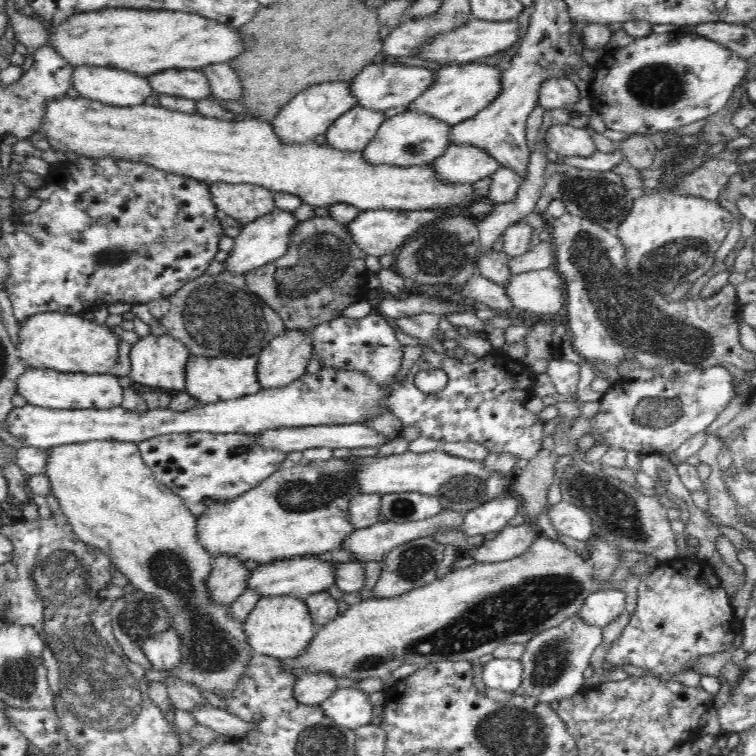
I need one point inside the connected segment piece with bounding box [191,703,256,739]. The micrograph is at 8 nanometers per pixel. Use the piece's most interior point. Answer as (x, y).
(226, 724)

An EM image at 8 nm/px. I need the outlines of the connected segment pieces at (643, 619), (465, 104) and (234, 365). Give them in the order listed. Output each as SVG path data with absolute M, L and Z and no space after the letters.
M688 556L684 558L674 558L669 561L659 561L656 568L644 575L641 578L641 584L638 588L638 602L636 602L636 608L634 612L630 615L630 619L626 627L624 628L622 634L612 643L611 647L607 650L605 656L605 666L609 668L615 668L622 664L632 664L632 666L638 666L646 672L650 672L653 676L657 676L660 680L664 681L674 681L674 676L680 674L684 670L684 666L688 664L694 664L696 658L700 656L708 656L710 654L716 654L716 652L722 652L723 650L728 650L732 648L734 644L734 639L736 638L736 633L738 631L735 609L732 607L731 600L726 594L726 590L722 588L721 581L718 578L716 571L710 563L697 558L696 561L691 561Z
M478 61L472 63L456 63L433 71L431 85L404 111L418 111L428 114L450 126L474 118L480 110L490 106L501 89L503 73L492 65L482 65Z
M190 355L185 368L186 382L184 391L192 396L192 398L195 398L199 402L198 405L214 404L214 402L224 402L256 394L261 391L257 377L257 362L256 355L250 356L250 358L220 358Z

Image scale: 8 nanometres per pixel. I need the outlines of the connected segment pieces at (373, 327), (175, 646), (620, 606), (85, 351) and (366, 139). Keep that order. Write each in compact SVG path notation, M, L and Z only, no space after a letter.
M373 313L360 319L342 315L307 329L309 341L313 346L312 356L320 360L321 368L361 370L379 386L394 380L404 358L404 345L396 339L396 332L391 320Z
M168 629L146 639L142 650L154 669L174 670L182 662L182 637L176 629Z
M620 590L597 591L586 598L577 616L586 624L603 627L614 622L624 612L625 600L626 594Z
M40 313L29 316L19 326L17 349L19 357L30 367L50 368L65 373L99 375L114 373L112 368L116 368L120 341L108 326L99 324L95 320L84 319L80 314Z
M354 107L326 131L327 144L336 150L363 150L387 119L382 111Z

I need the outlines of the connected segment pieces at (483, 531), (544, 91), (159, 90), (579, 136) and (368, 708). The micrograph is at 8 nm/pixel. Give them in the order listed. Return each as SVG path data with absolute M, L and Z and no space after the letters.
M505 495L477 506L463 514L464 524L461 532L470 537L486 535L490 532L500 533L508 527L508 522L521 514L521 500L513 495Z
M552 77L544 81L539 88L539 97L539 106L548 110L568 108L582 100L576 84L566 77Z
M168 69L146 77L155 94L176 95L197 101L211 94L206 75L196 69Z
M566 124L548 127L545 141L551 155L560 159L576 155L588 158L597 150L588 130Z
M354 686L336 689L330 698L319 704L326 716L343 728L356 731L373 720L373 704L369 694Z

